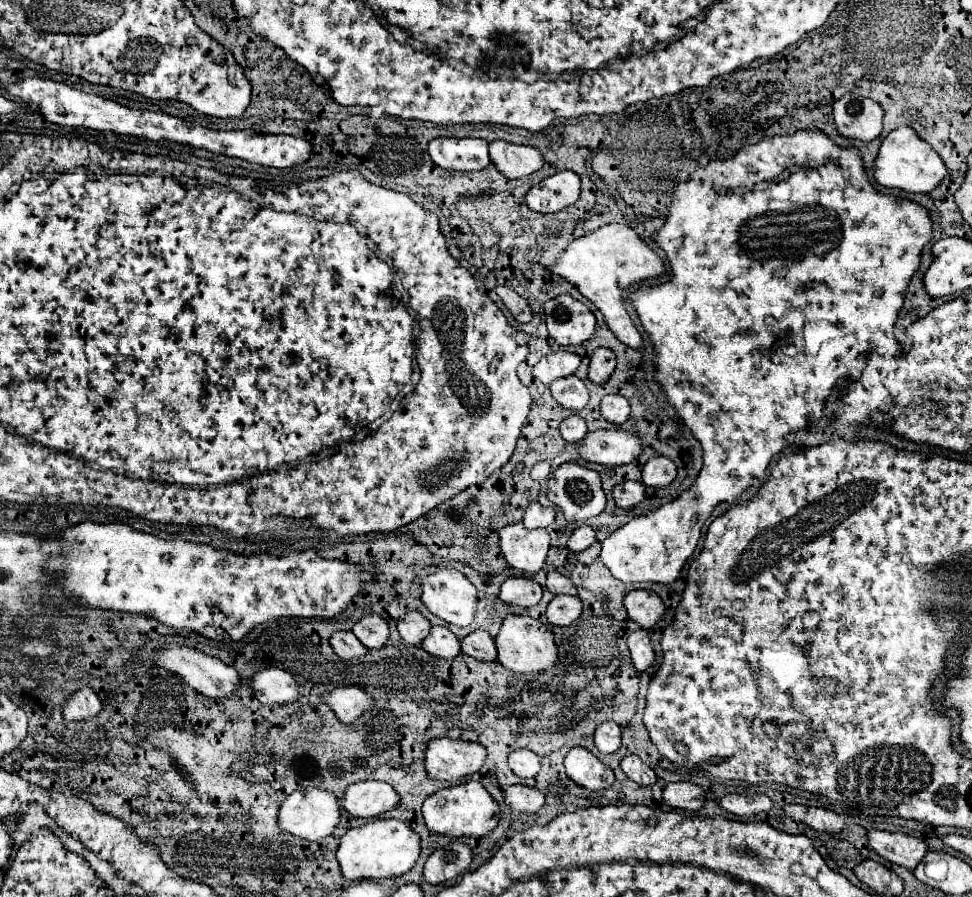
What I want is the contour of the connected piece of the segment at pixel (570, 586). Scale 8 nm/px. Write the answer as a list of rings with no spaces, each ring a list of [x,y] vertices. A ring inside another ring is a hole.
[[[550,571],[550,573],[546,575],[546,587],[548,587],[554,595],[558,595],[558,593],[576,595],[574,583],[572,583],[568,577],[564,577],[562,573],[556,573],[556,571]]]

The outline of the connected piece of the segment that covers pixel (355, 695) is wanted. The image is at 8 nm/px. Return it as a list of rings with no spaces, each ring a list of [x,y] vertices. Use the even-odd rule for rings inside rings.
[[[338,687],[328,695],[322,695],[322,703],[326,703],[342,723],[354,723],[372,707],[370,695],[366,695],[360,687]]]

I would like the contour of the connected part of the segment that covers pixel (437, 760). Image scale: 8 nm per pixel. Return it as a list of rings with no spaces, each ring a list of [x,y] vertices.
[[[440,737],[428,741],[426,771],[432,779],[452,781],[476,773],[486,761],[486,747],[474,741]]]

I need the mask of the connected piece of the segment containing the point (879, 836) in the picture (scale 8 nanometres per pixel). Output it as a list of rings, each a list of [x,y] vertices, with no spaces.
[[[868,831],[868,843],[880,857],[906,869],[914,869],[928,853],[928,845],[922,839],[904,833]]]

